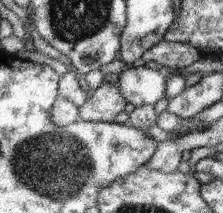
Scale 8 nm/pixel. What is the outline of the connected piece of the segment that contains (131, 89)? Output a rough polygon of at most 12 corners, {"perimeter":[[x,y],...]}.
{"perimeter":[[126,67],[117,85],[134,106],[166,97],[166,72]]}

